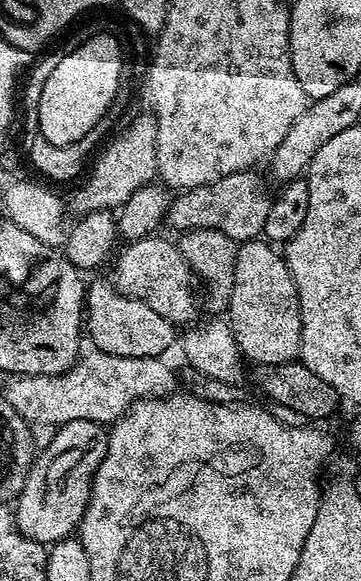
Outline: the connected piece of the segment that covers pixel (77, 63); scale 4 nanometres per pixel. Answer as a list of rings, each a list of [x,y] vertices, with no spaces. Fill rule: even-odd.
[[[98,33],[90,39],[86,39],[80,47],[74,48],[74,51],[60,53],[58,67],[46,79],[45,87],[42,89],[41,98],[34,112],[34,118],[40,124],[39,136],[45,137],[55,145],[74,143],[78,139],[82,139],[82,135],[86,135],[86,131],[90,131],[90,127],[94,127],[94,123],[98,123],[98,119],[102,119],[102,115],[106,115],[106,111],[118,91],[119,81],[126,73],[124,71],[124,53],[120,50],[120,44],[122,44],[121,38],[114,34]]]

